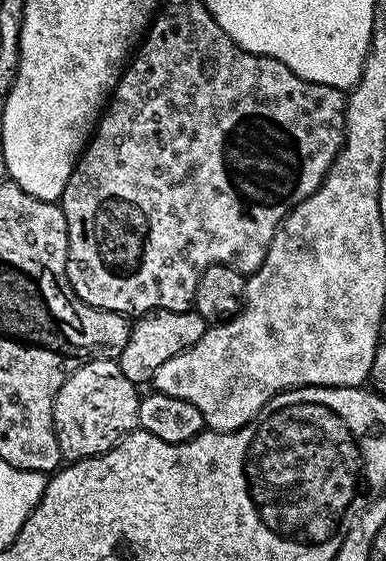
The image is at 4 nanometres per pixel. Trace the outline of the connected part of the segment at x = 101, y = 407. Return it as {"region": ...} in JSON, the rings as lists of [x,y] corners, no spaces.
{"region":[[[115,359],[88,360],[78,370],[69,372],[54,398],[54,414],[52,415],[61,457],[65,461],[73,462],[109,452],[123,436],[137,431],[140,423],[138,418],[140,398],[138,385],[130,382],[130,378],[126,378],[126,374],[122,374],[119,363]]]}

